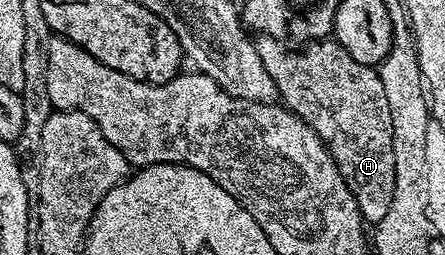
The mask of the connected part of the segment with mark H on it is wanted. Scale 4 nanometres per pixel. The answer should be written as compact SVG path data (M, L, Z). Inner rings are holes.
M258 35L256 42L260 61L264 61L264 69L268 69L268 77L272 77L278 90L278 99L287 111L301 117L320 137L340 169L348 189L352 189L352 197L356 197L363 220L370 225L384 221L396 189L396 157L392 145L392 109L388 109L388 93L384 93L381 74L375 68L360 65L360 61L352 58L352 53L345 51L330 37L311 41L305 44L304 49L291 49L267 35Z

